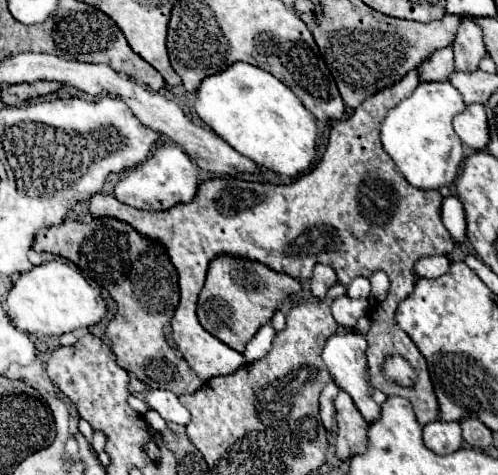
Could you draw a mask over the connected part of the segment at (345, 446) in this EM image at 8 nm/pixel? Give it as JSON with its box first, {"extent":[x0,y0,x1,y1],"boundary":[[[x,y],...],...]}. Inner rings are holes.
{"extent":[336,391,368,459],"boundary":[[[340,391],[336,401],[336,455],[340,459],[350,459],[354,455],[366,453],[368,447],[368,423],[360,415],[360,411],[354,407],[352,399],[348,393]]]}

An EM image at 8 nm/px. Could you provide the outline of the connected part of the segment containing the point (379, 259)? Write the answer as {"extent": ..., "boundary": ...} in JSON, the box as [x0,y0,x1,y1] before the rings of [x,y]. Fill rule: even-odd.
{"extent":[90,71,454,425],"boundary":[[[410,71],[396,85],[368,97],[352,117],[338,121],[332,127],[330,143],[316,169],[288,185],[212,179],[200,183],[194,201],[156,213],[124,205],[112,195],[98,193],[90,199],[92,217],[116,217],[126,221],[138,233],[152,237],[166,247],[172,265],[180,275],[180,305],[172,317],[172,339],[202,381],[230,375],[246,363],[242,353],[210,335],[196,317],[196,297],[202,291],[206,269],[214,257],[222,253],[240,255],[260,261],[274,271],[290,273],[294,279],[310,279],[318,261],[330,265],[342,283],[348,283],[358,275],[370,277],[374,271],[382,269],[390,277],[390,291],[386,301],[375,307],[370,316],[372,327],[366,335],[370,385],[386,395],[406,397],[412,403],[420,425],[438,419],[438,401],[428,377],[426,361],[412,339],[396,325],[394,313],[398,303],[414,291],[418,279],[412,271],[414,263],[430,253],[448,257],[454,251],[454,241],[446,229],[438,225],[442,223],[440,209],[444,199],[440,191],[426,193],[408,185],[394,161],[384,153],[380,141],[380,125],[388,111],[410,97],[418,85],[420,75]],[[388,355],[400,355],[414,367],[416,383],[412,387],[400,387],[384,377],[382,363]]]}

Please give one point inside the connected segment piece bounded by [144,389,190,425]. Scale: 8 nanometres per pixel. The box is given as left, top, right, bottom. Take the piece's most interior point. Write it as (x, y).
(165, 402)

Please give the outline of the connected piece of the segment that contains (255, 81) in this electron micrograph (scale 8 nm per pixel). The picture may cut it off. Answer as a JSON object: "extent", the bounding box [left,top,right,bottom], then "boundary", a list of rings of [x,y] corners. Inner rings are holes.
{"extent":[196,63,316,175],"boundary":[[[234,63],[226,71],[206,77],[198,89],[196,113],[230,147],[278,175],[300,175],[316,155],[314,115],[282,81],[250,63]]]}

